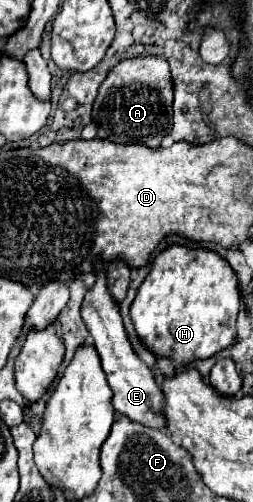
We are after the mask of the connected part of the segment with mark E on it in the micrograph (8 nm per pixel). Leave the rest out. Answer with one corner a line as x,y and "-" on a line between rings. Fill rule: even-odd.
95,261
95,285
87,289
83,305
81,305
81,317
89,329
89,333
93,335
93,345
101,357
103,363
103,371
107,375
107,383
113,391
113,407
115,411
119,411
121,415
129,417
135,423
153,427
153,429
165,429
165,417
163,417
163,391
157,387
153,373
149,371
149,367
135,355
135,351
131,349
131,343
127,339
125,327
123,327
123,319
119,313
119,305
115,303
115,299
111,297
111,293
107,293
107,277
105,277
105,265
99,265
99,261

